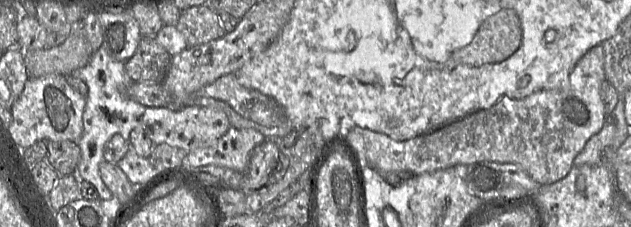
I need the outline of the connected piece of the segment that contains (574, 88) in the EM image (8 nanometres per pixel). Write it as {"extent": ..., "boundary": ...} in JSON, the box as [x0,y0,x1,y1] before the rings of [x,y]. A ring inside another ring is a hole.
{"extent":[347,45,606,185],"boundary":[[[597,45],[577,62],[563,87],[521,99],[503,97],[487,109],[408,140],[397,141],[355,126],[347,134],[347,142],[358,153],[362,166],[370,166],[392,185],[423,173],[481,161],[516,164],[540,184],[551,184],[570,173],[575,158],[605,124],[606,107],[601,98],[601,85],[606,81],[604,60],[603,46]]]}

